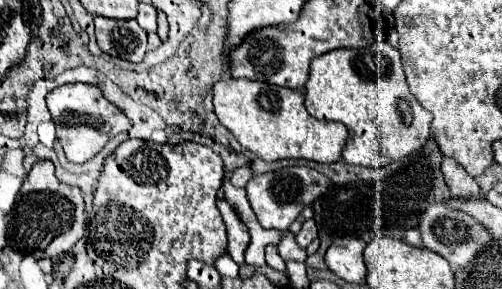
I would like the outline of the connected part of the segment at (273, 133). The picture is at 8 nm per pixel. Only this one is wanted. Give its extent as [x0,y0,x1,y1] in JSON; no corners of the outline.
[214,77,348,163]

